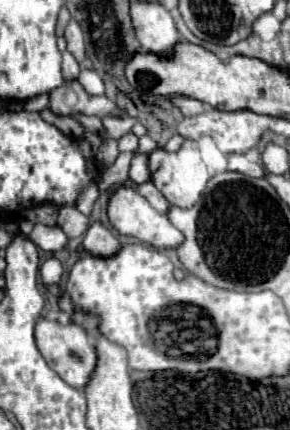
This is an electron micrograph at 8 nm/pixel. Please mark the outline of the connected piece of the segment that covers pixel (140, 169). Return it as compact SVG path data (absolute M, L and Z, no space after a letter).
M139 153L133 157L131 161L131 171L129 171L129 177L135 185L141 185L141 183L147 183L149 181L149 167L147 167L147 155Z

